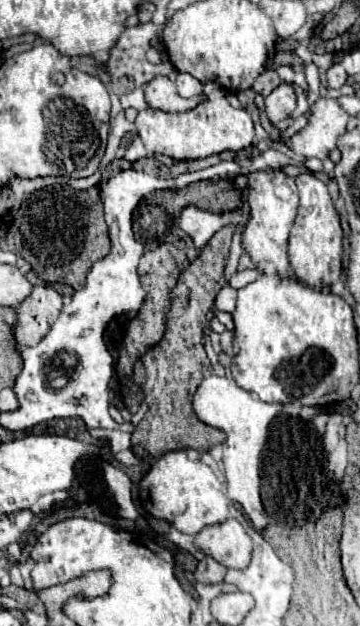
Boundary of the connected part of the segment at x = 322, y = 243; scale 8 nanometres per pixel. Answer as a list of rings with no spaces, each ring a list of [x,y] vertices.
[[[313,173],[297,175],[299,187],[299,213],[289,237],[289,263],[295,277],[307,287],[319,289],[325,285],[333,285],[341,277],[341,225],[339,215],[329,197],[327,185],[319,181]]]

